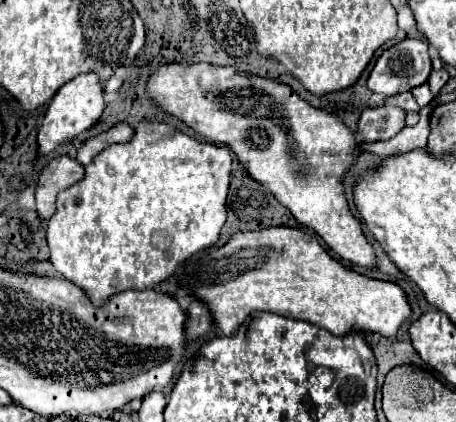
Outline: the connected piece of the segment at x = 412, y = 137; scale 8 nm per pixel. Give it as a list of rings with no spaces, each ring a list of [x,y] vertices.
[[[427,105],[420,110],[420,122],[416,126],[406,126],[402,132],[398,132],[388,142],[372,142],[366,144],[366,152],[378,154],[378,156],[394,156],[394,154],[408,154],[412,150],[424,148],[430,133],[430,117],[432,106]]]

